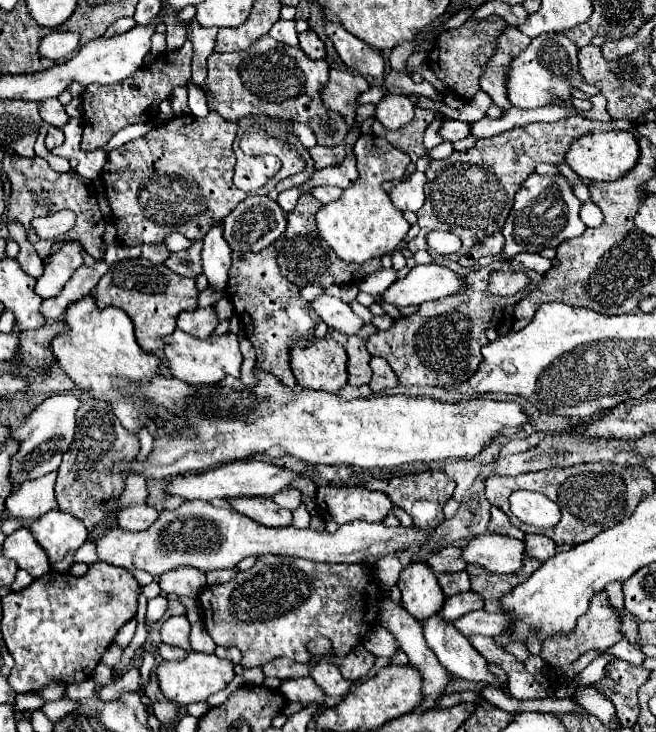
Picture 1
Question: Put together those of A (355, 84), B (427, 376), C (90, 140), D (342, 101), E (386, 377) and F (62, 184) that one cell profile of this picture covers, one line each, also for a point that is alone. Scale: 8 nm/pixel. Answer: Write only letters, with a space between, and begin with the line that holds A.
A D
B
C
E
F

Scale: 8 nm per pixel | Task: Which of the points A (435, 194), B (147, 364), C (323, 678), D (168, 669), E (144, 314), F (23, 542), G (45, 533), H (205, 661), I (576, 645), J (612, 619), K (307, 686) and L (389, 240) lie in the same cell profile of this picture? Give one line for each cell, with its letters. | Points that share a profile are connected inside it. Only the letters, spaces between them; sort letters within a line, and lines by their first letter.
A
B
C
D H
E
F
G
I J
K
L

